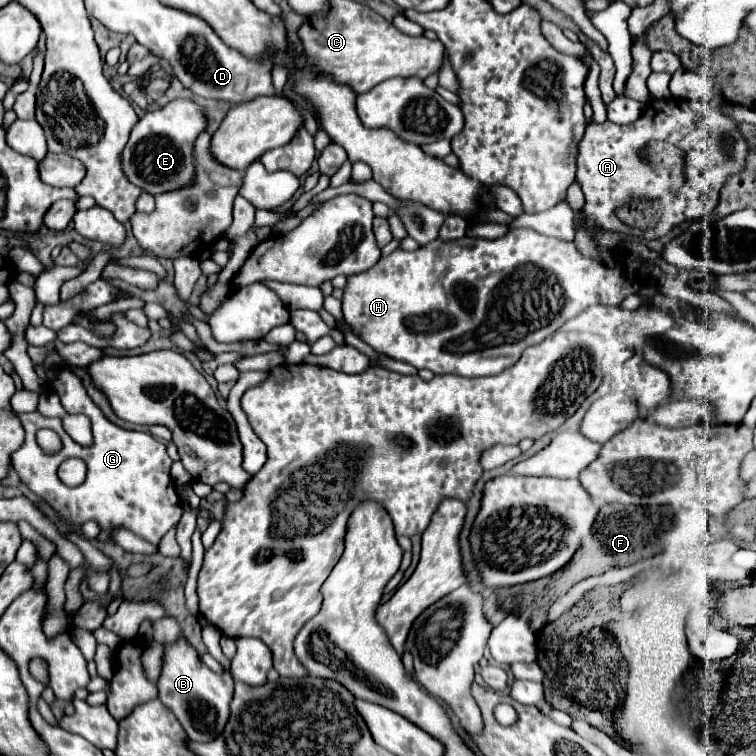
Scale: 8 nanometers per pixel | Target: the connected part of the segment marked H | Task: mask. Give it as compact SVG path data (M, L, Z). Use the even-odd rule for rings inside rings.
M511 229L503 237L493 239L493 241L491 239L463 237L463 239L457 239L457 241L443 243L441 239L437 239L431 245L421 247L419 251L397 249L391 255L381 257L379 263L373 265L369 271L363 271L359 275L349 275L347 277L347 287L345 287L345 293L343 293L343 325L349 327L351 333L357 335L361 341L371 345L377 353L387 355L387 357L397 359L397 361L411 363L417 369L429 369L435 375L455 373L455 375L461 375L461 377L487 377L487 375L497 375L497 373L505 371L507 367L511 367L513 363L517 363L517 359L521 357L521 353L527 347L541 343L545 337L555 333L565 321L569 321L573 315L581 313L589 305L619 305L627 295L635 293L637 289L639 287L635 287L633 279L629 281L627 273L621 267L609 269L609 267L605 267L597 261L593 263L591 259L581 257L573 243L563 243L559 239L553 239L553 237L539 235L533 229Z

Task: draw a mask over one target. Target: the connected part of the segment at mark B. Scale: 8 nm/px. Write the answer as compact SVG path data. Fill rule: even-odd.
M183 639L175 645L165 645L163 671L157 681L159 699L173 711L191 741L207 743L221 735L221 727L229 721L229 703L233 699L233 679L227 673L213 673L201 663L197 651Z

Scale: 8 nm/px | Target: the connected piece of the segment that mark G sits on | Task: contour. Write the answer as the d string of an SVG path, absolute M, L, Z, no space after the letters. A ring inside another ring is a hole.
M59 369L59 379L47 383L47 389L57 391L57 395L61 397L61 405L67 413L83 413L91 419L95 441L91 447L81 447L65 433L61 419L47 419L39 413L19 415L25 429L25 441L13 453L11 459L13 469L19 473L21 481L35 495L43 497L71 525L83 525L85 521L91 519L97 521L103 529L99 535L101 541L109 541L109 533L115 527L125 527L133 531L137 537L153 545L159 545L163 535L179 523L183 513L177 489L169 473L173 461L169 459L165 445L153 435L141 431L127 431L107 421L99 411L99 407L95 407L89 395L85 393L83 383L67 369ZM39 429L53 429L61 437L63 447L57 453L47 455L35 443L35 433ZM69 457L79 457L87 463L87 479L79 487L67 487L57 477L57 467ZM91 485L95 485L95 489L91 489Z

